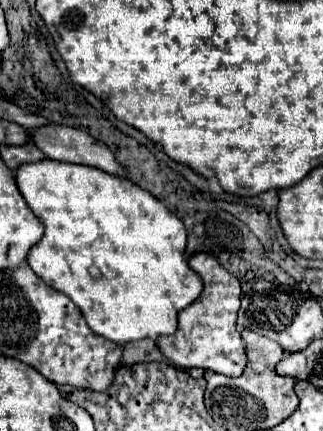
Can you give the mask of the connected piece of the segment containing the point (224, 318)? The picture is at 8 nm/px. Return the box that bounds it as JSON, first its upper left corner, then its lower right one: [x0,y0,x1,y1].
[157,253,247,377]

